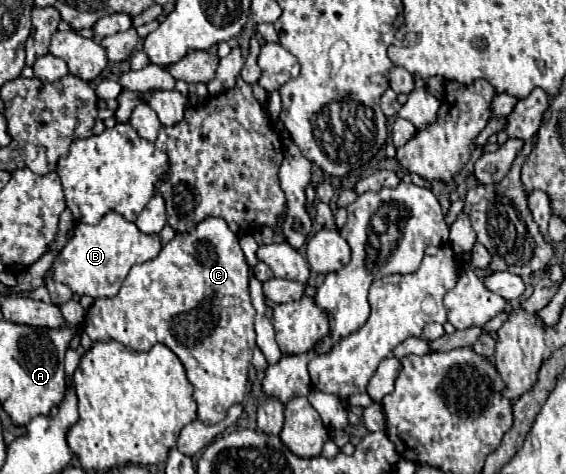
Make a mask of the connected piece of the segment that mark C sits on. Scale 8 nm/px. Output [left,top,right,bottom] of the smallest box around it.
[84,217,256,425]

